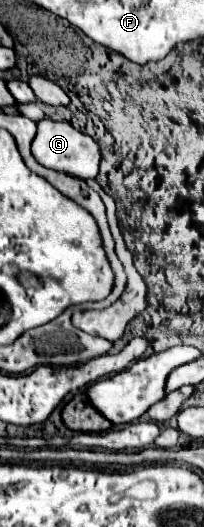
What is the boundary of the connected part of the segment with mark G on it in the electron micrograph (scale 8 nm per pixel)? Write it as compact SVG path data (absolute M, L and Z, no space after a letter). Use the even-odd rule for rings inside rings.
M40 121L38 123L38 133L32 141L32 155L34 159L54 171L72 175L76 179L94 179L98 175L98 165L100 165L100 149L98 143L80 131L76 131L70 123L56 123L56 121Z

